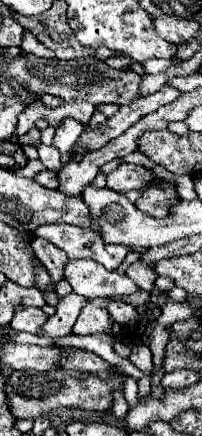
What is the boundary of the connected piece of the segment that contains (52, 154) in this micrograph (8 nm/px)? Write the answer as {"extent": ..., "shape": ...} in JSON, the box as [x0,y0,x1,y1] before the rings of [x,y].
{"extent":[38,145,62,173],"shape":[[[38,145],[38,157],[40,161],[54,173],[58,173],[62,169],[62,163],[60,163],[60,153],[56,147],[46,147],[46,145]]]}

